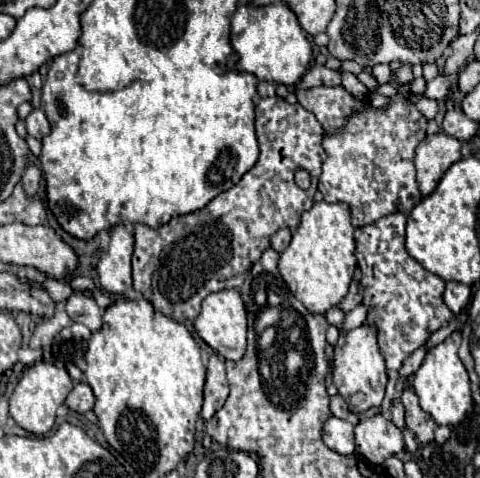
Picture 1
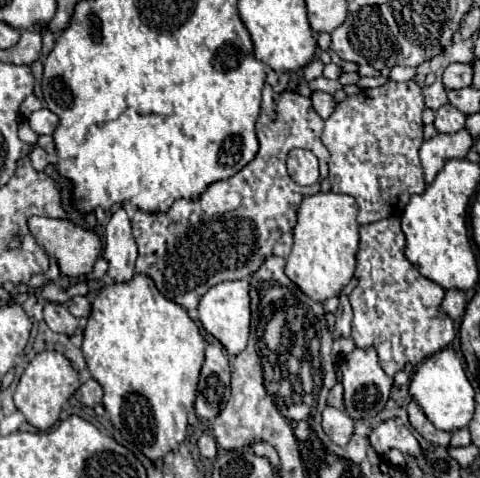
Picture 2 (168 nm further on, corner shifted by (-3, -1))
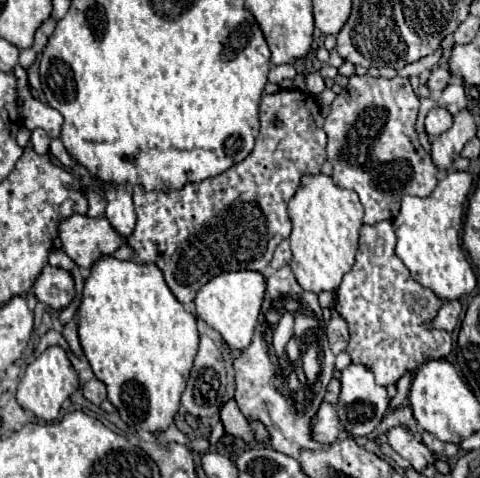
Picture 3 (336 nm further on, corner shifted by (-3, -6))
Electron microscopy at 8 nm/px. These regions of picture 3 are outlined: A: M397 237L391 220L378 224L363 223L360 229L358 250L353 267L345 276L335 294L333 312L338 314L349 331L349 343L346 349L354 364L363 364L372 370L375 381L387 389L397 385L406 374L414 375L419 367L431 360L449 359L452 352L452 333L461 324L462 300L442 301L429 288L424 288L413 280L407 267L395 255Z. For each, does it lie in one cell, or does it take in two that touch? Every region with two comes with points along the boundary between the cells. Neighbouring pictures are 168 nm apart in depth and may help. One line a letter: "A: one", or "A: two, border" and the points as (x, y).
A: two, border (442, 301), (435, 315), (428, 323), (433, 328), (442, 329), (449, 333)

